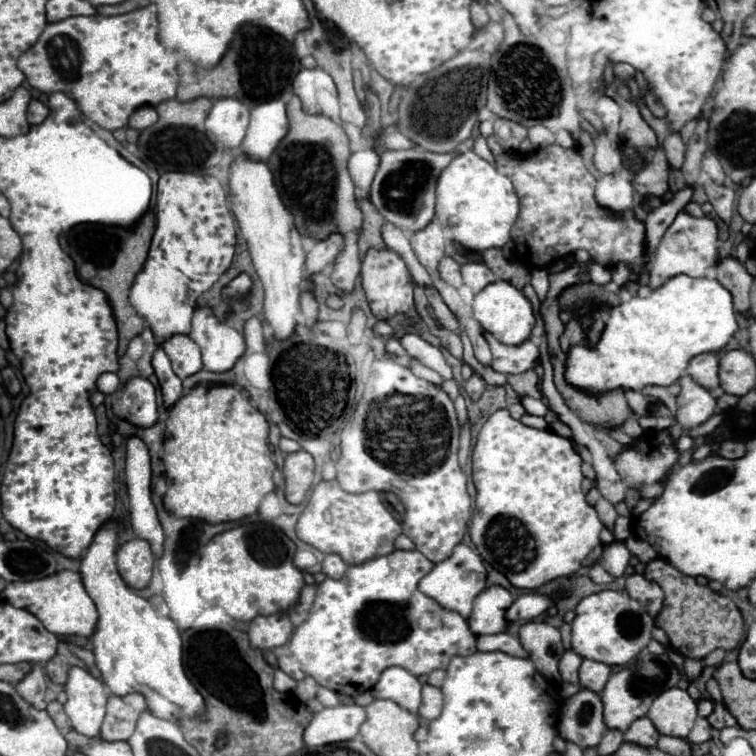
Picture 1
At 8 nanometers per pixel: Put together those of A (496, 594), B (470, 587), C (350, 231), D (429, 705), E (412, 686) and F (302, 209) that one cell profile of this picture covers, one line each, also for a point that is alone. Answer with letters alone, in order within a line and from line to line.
A
B
C F
D
E

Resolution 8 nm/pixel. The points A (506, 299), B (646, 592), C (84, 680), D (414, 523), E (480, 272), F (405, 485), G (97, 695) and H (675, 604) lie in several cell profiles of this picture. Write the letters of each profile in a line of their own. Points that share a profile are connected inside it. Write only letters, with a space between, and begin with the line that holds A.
A
B
C G
D F
E
H

